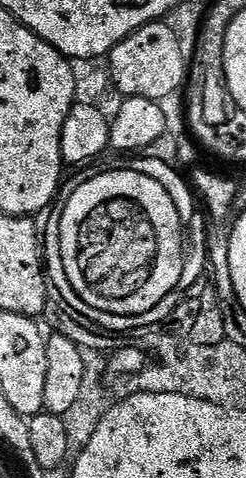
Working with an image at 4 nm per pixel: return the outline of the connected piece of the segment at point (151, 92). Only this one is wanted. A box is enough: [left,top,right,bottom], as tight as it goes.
[107,20,187,102]

